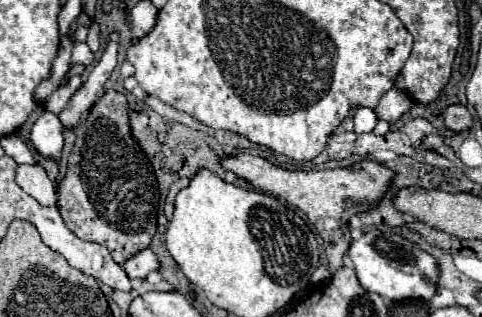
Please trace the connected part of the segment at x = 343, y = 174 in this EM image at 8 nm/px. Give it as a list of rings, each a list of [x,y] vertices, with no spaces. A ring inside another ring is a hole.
[[[236,154],[236,156],[225,157],[220,161],[222,168],[234,172],[238,178],[250,182],[256,190],[280,196],[288,200],[288,204],[298,206],[302,212],[306,212],[308,220],[316,226],[316,232],[320,234],[328,258],[328,270],[334,274],[342,266],[342,258],[346,256],[350,248],[350,230],[348,230],[348,220],[350,216],[374,208],[374,200],[380,200],[386,192],[388,182],[392,180],[394,172],[388,170],[386,166],[372,162],[372,160],[362,160],[356,162],[348,168],[334,168],[334,170],[284,170],[260,156],[252,154]],[[230,164],[230,166],[226,166]]]

